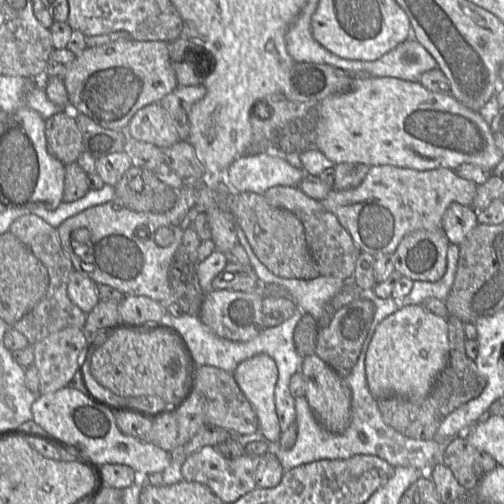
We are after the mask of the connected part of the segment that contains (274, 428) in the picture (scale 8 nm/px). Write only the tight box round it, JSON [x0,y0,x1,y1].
[232,354,282,442]

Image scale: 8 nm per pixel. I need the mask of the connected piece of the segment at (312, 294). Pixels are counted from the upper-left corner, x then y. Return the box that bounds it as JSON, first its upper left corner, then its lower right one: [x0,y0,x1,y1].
[235,222,348,321]

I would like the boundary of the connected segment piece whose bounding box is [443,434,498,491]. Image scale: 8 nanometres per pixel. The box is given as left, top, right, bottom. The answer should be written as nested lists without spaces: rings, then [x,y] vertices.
[[[460,434],[448,444],[443,464],[467,491],[474,491],[482,478],[498,465],[491,455],[473,447],[465,434]]]

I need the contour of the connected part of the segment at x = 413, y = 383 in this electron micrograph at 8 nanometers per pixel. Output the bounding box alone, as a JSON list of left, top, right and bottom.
[365,305,449,401]

